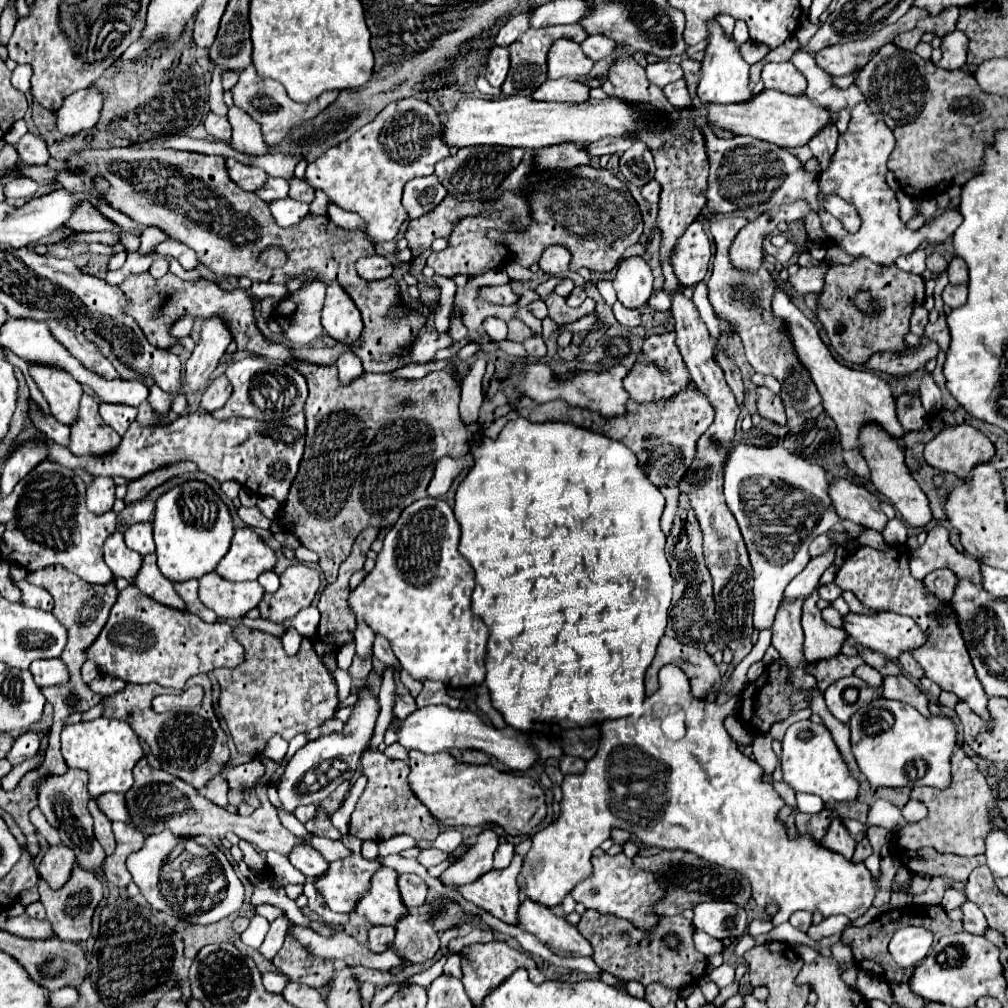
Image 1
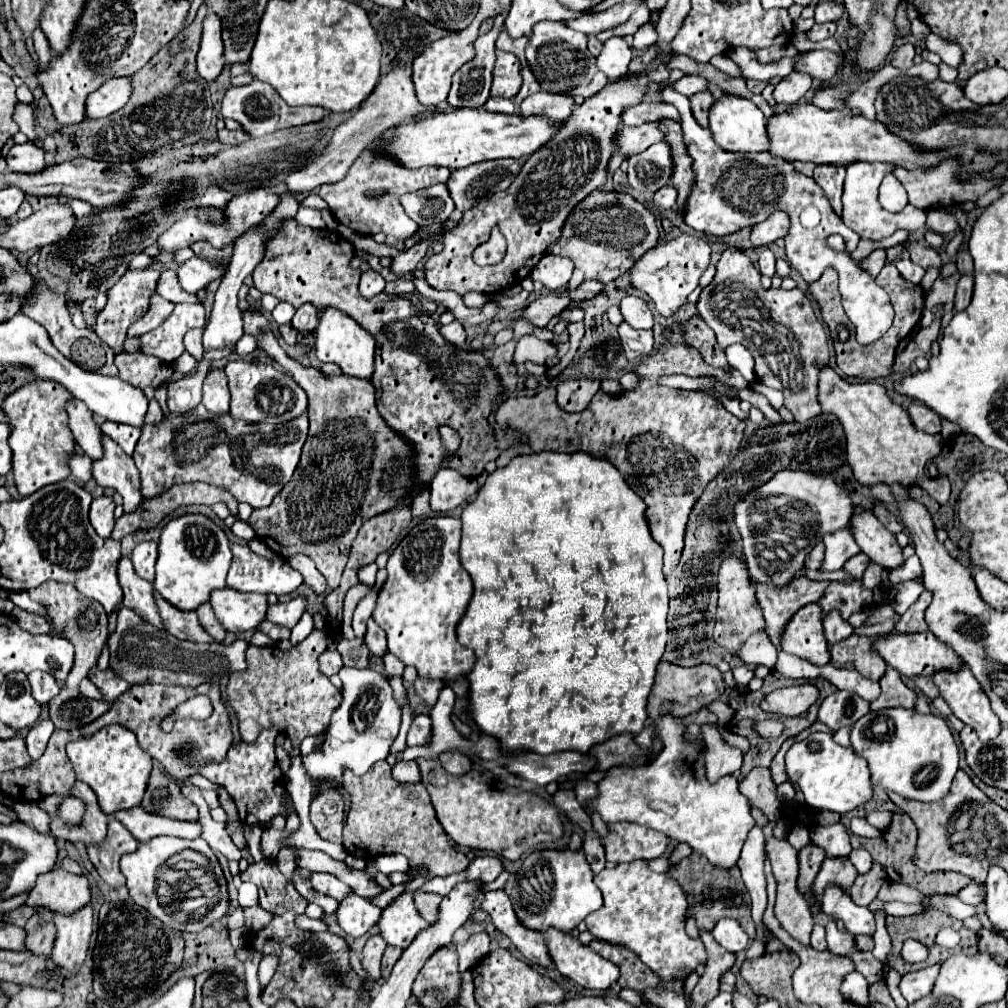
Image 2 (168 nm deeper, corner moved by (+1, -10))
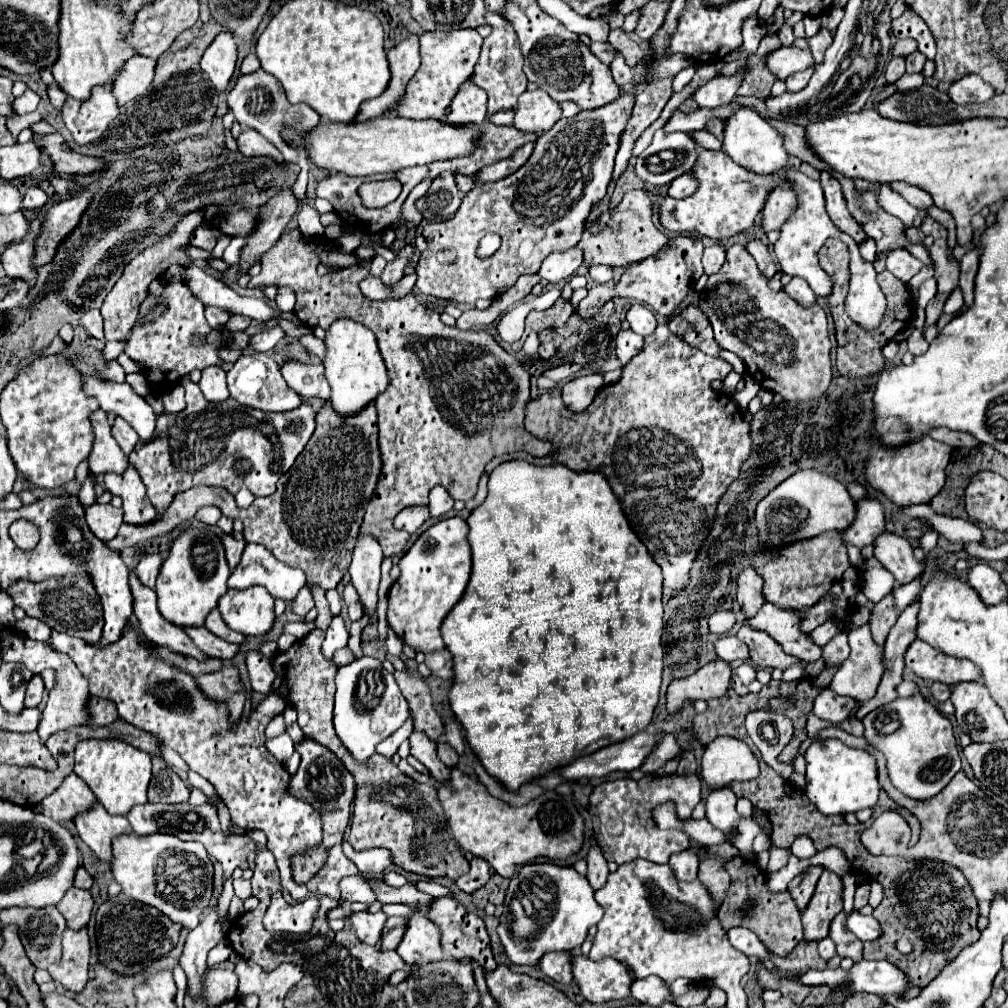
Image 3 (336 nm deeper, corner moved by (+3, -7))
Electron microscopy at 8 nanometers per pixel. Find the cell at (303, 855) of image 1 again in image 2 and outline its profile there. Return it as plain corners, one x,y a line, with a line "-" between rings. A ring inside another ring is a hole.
313,873
311,883
319,893
325,893
337,901
343,901
347,895
353,893
349,885
345,885
343,881
339,881
335,875
329,875
329,873

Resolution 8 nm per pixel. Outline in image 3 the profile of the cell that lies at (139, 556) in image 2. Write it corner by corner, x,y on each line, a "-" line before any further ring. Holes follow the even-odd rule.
145,554
141,556
137,568
135,568
135,574
139,576
139,580
149,586
149,588
155,588
155,578
159,574
159,568
161,568
161,562
163,562
163,556
161,554

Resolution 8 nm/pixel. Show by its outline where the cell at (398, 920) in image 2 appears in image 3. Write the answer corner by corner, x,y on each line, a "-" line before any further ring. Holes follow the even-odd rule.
413,912
409,918
409,928
405,928
405,936
397,946
397,954
401,954
409,966
443,960
439,930
423,912

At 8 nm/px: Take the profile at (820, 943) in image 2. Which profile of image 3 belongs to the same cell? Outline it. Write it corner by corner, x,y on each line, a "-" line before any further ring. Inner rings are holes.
827,936
825,940
819,940
817,942
819,944
819,956
823,958
823,960
829,960
829,958
833,958
837,952
835,952
835,944
833,944
833,940

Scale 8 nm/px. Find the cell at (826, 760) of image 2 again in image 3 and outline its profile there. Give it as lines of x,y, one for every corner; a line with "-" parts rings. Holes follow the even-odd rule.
825,738
815,740
807,748
805,762
807,762
805,794
823,814
847,814
863,808
873,808
877,804
881,786
877,782
875,758
869,756
867,752
849,748
837,738

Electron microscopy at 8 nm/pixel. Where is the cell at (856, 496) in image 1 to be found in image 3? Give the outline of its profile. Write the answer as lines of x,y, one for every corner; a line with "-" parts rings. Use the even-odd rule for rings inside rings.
885,530
877,536
873,546
875,546
875,558
895,576
899,584
911,582
921,574
923,568
915,560
913,548
905,538

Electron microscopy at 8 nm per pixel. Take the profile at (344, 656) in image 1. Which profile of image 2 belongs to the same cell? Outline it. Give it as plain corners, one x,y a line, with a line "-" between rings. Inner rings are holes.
343,667
339,677
343,681
343,699
331,717
323,751
303,757
303,765
313,777
313,787
317,787
319,781
341,781
345,767
349,767
355,775
363,775
371,769
371,765
387,759
389,747
395,741
401,725
401,705
393,699
393,689
387,677
369,667

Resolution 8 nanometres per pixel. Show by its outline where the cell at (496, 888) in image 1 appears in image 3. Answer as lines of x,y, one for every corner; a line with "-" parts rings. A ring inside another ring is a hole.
547,952
539,960
539,970
561,984
569,984
573,980
571,956
567,952

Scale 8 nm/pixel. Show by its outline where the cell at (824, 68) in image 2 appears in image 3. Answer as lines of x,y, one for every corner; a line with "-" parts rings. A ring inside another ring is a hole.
781,46
767,56
767,66
779,80
785,80
787,76
791,76
799,70
807,70
813,64
815,64
815,60
813,60
813,54
809,48
801,50
795,46

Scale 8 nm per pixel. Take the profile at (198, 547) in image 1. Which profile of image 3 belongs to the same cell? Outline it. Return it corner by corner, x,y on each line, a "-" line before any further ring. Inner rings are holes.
187,528
181,532
171,548
167,558
161,564
157,576
157,602
159,612
177,626
203,626
205,616
217,606
221,594
227,592
227,578
231,570
225,558
221,538
211,528

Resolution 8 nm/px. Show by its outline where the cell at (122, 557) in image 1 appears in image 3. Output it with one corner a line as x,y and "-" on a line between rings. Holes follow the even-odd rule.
129,572
129,588
133,592
133,614
139,620
141,632
155,644
167,646
173,652
187,654
193,658
205,658
205,654
191,642
191,638
181,632
175,624
169,624
161,612
157,612
157,596
155,590
149,590
141,580
137,580
135,572

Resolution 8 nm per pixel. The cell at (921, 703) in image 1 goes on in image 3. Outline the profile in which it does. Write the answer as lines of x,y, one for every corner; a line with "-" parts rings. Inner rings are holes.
911,602
899,614
895,626
891,628
889,638
885,642
885,672
881,678
879,690
869,702
863,702
859,706
859,710
855,712
859,720
867,716
871,710
887,702
893,702
897,698
897,686
903,680
903,654
907,646
915,640
915,632
917,632
917,608
919,608
919,602

